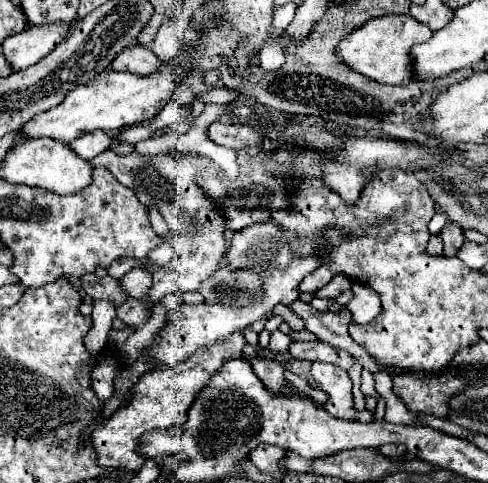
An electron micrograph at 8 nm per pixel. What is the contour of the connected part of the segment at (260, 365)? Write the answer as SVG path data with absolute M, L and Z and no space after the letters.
M252 357L250 363L254 373L264 381L264 385L272 393L284 391L284 367L280 361L268 359L268 357Z

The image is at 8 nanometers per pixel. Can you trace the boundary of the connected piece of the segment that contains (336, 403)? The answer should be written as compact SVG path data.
M314 361L310 373L312 373L314 381L320 385L320 389L324 393L328 393L328 401L326 401L324 409L332 417L346 419L346 421L358 421L358 423L372 423L374 421L372 411L368 411L368 409L356 411L354 409L352 381L342 367L332 365L332 363Z

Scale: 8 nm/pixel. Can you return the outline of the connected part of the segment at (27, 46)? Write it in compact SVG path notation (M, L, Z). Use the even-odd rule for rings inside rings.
M44 25L24 29L18 35L6 37L2 43L2 53L12 71L26 69L46 57L66 37L70 27L72 25Z

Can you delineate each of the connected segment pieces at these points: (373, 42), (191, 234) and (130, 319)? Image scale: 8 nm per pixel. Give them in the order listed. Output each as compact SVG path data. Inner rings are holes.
M384 15L380 19L370 19L356 31L348 33L344 41L336 47L336 57L352 71L384 83L384 85L402 85L410 81L410 47L424 43L432 37L432 31L426 25L420 25L410 15Z
M104 151L98 157L90 160L93 167L104 165L110 169L110 173L126 187L132 187L138 199L144 205L152 205L160 211L160 215L166 219L166 223L172 229L172 235L178 237L174 245L176 257L168 267L162 267L154 273L154 283L150 289L152 303L158 303L168 293L186 293L196 291L198 285L210 277L218 265L224 259L226 253L226 241L222 237L224 233L224 219L220 209L214 207L212 199L204 197L200 193L200 187L196 185L196 169L202 165L212 165L206 157L186 157L186 159L174 159L170 155L156 155L156 157L144 157L138 153L130 155L118 155L114 151Z
M128 299L116 307L116 317L122 319L126 325L138 327L138 325L146 323L146 307L140 301Z

